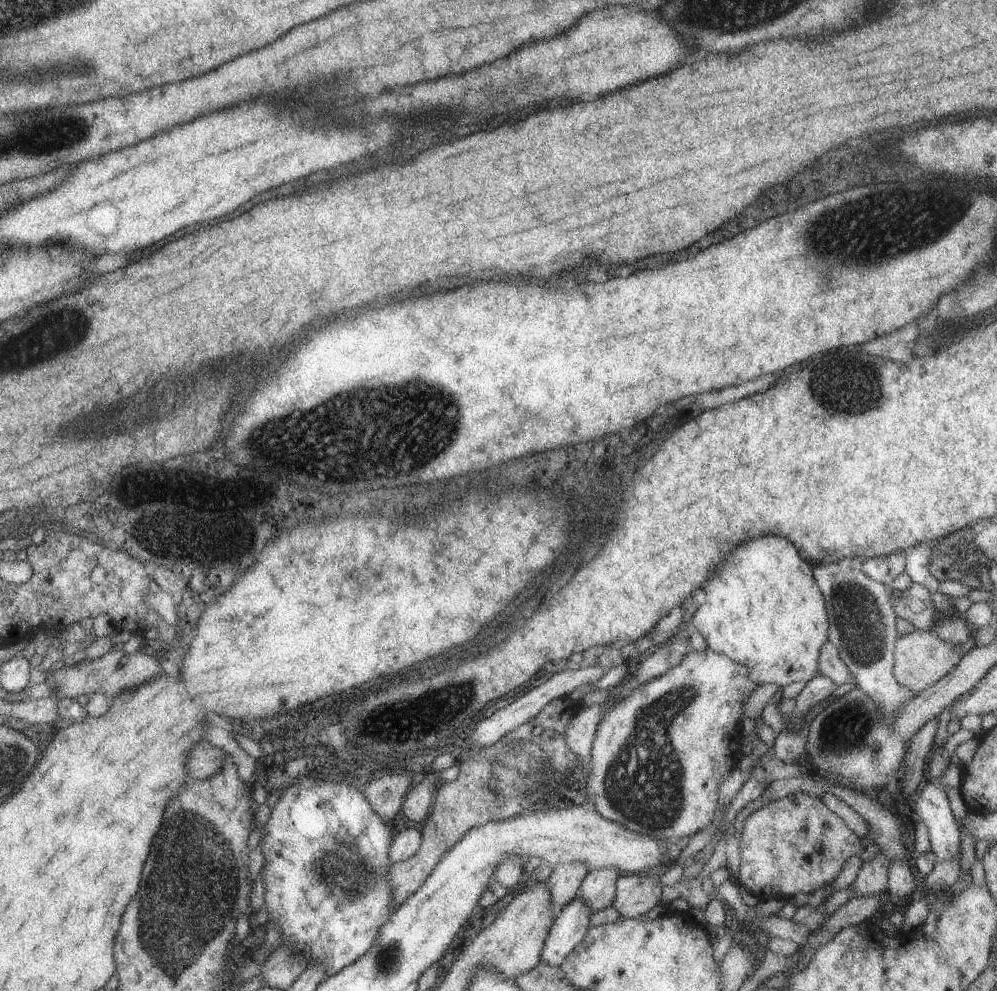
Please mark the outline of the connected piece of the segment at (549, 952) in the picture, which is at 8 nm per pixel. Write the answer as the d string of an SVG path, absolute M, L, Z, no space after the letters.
M579 898L555 912L547 931L539 960L546 965L557 967L585 936L588 929L588 908Z

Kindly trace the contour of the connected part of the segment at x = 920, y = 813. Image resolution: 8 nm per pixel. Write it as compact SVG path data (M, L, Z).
M927 783L925 786L921 786L920 792L916 791L917 798L914 802L908 804L907 811L915 811L918 820L922 820L923 824L928 830L928 836L930 840L930 850L935 854L937 860L949 862L952 859L961 858L961 837L954 819L952 810L948 803L948 796L945 789L941 786Z

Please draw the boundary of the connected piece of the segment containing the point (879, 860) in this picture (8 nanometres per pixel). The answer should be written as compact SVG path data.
M878 852L874 860L862 862L856 878L846 889L833 891L824 902L826 917L829 916L840 904L851 899L868 897L871 895L885 894L888 879L890 860L881 852Z

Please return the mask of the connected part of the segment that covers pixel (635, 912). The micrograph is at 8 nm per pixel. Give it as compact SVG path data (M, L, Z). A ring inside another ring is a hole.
M659 872L620 874L615 879L616 897L612 907L621 917L641 917L659 904L661 884Z

